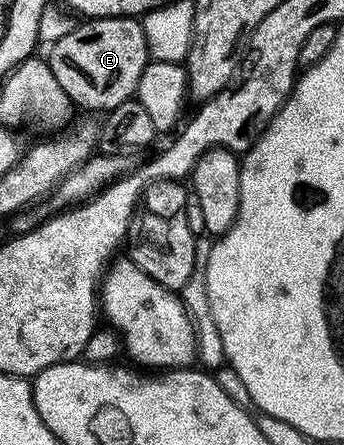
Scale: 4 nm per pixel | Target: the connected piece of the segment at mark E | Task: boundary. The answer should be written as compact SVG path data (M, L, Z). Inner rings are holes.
M122 16L121 18L105 18L104 20L87 20L80 28L72 27L65 38L50 45L49 63L57 82L61 82L61 90L69 94L76 109L87 112L106 114L117 110L125 102L136 99L141 86L141 74L145 74L147 65L152 63L151 51L145 38L145 30L138 19Z

